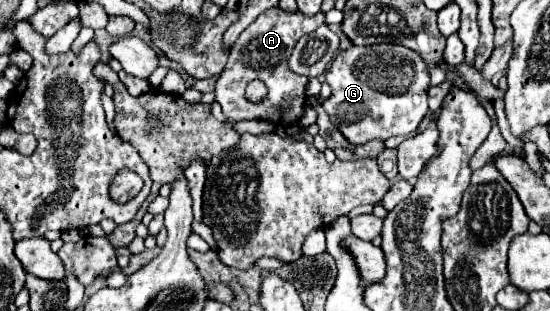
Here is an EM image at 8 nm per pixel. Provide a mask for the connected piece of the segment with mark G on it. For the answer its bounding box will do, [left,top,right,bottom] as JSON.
[322,44,430,144]

